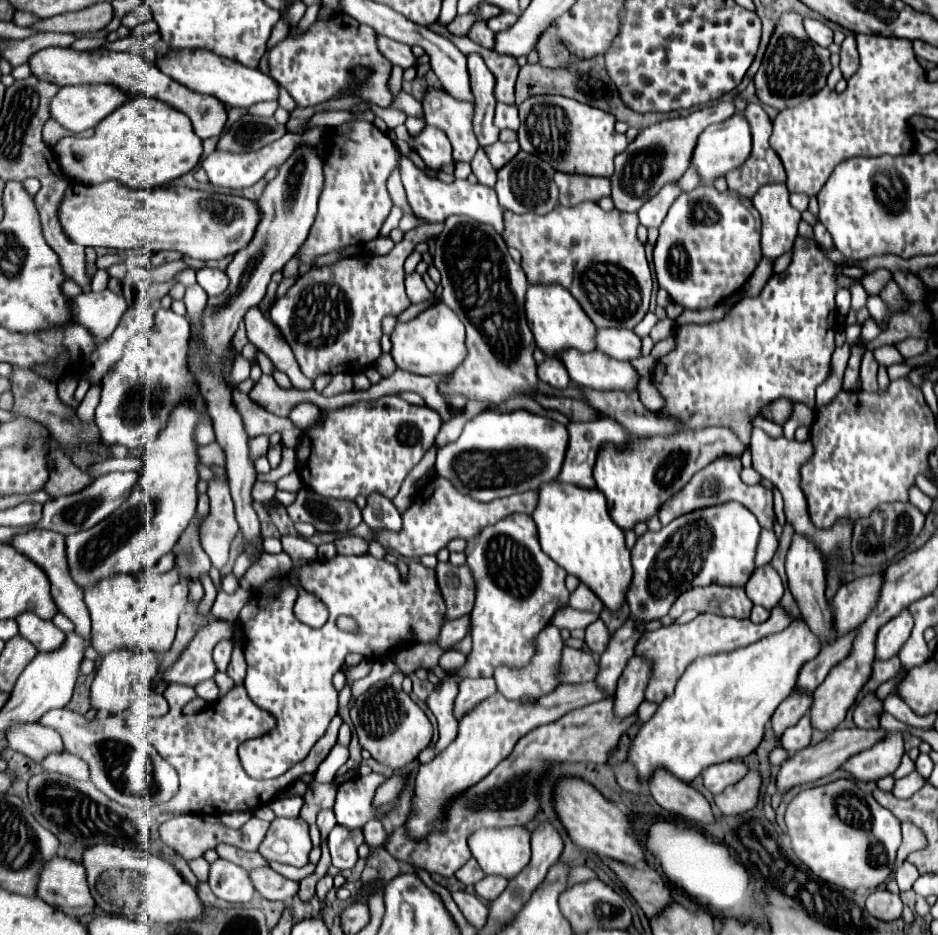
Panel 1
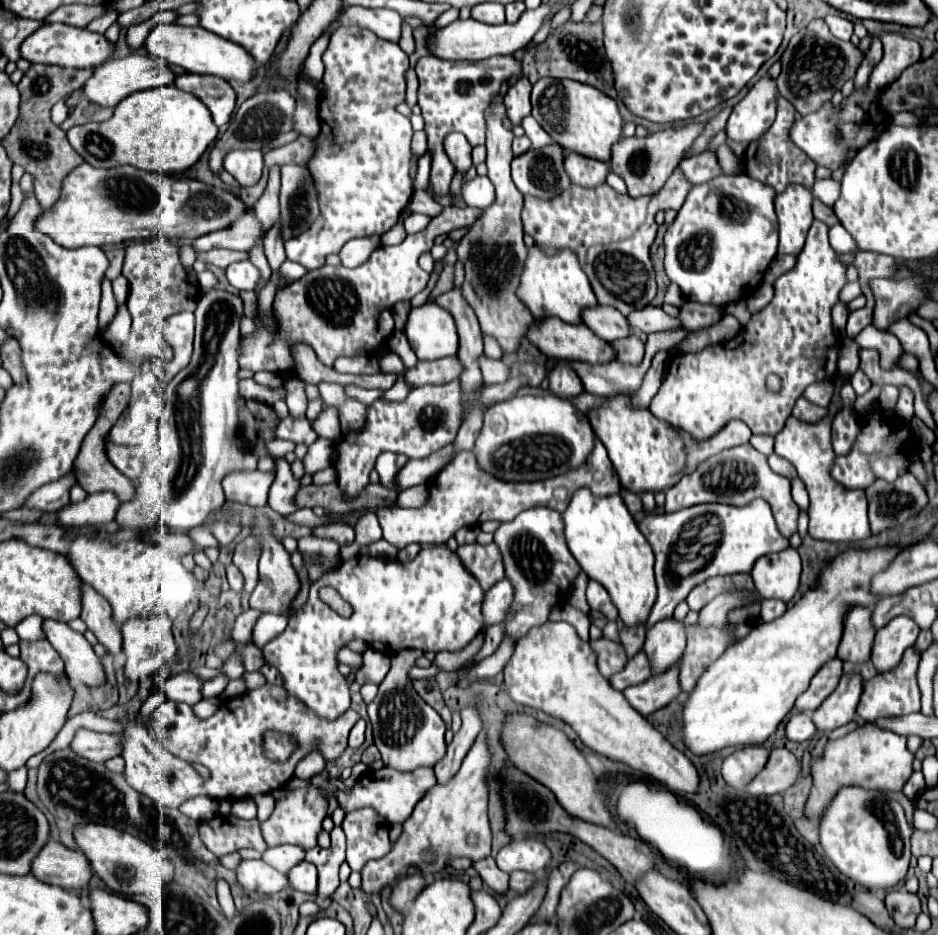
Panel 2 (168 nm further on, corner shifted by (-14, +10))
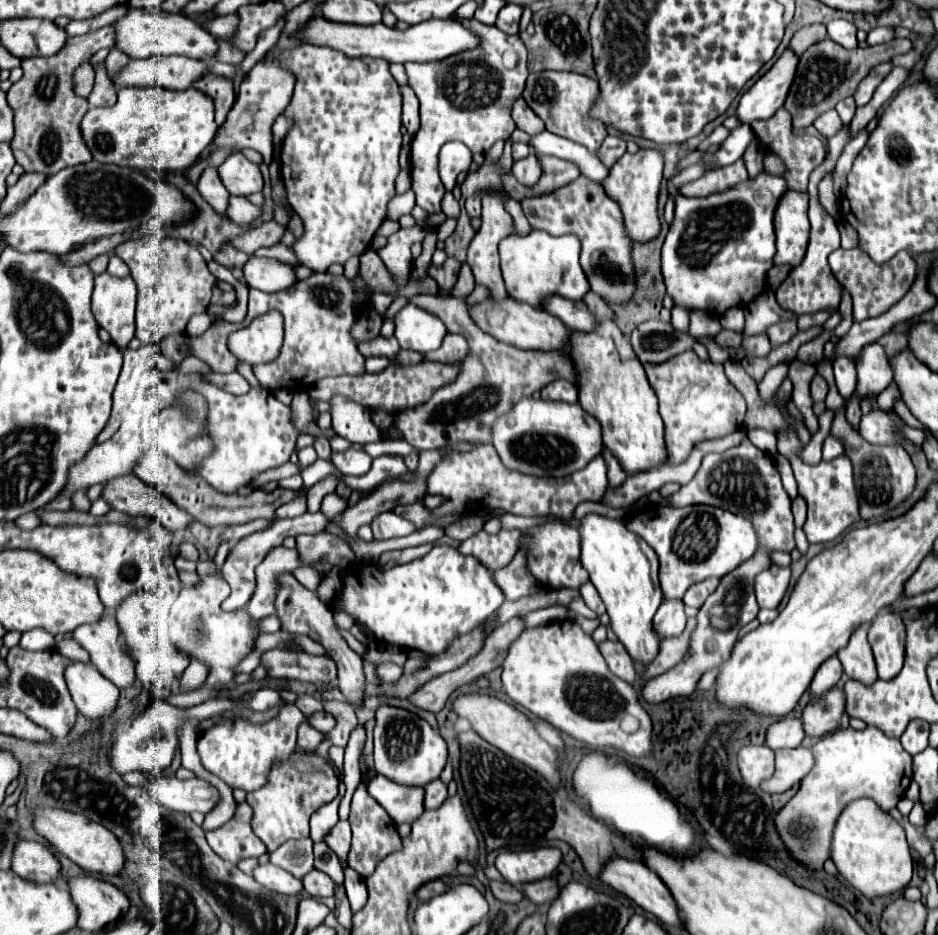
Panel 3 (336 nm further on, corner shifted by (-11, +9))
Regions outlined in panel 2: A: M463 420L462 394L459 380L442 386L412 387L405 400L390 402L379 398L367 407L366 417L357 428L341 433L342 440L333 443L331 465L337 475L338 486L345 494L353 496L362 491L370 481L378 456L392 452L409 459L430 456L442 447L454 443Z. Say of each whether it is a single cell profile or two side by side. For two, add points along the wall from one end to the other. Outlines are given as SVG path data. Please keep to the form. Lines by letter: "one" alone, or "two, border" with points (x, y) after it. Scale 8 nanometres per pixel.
A: one

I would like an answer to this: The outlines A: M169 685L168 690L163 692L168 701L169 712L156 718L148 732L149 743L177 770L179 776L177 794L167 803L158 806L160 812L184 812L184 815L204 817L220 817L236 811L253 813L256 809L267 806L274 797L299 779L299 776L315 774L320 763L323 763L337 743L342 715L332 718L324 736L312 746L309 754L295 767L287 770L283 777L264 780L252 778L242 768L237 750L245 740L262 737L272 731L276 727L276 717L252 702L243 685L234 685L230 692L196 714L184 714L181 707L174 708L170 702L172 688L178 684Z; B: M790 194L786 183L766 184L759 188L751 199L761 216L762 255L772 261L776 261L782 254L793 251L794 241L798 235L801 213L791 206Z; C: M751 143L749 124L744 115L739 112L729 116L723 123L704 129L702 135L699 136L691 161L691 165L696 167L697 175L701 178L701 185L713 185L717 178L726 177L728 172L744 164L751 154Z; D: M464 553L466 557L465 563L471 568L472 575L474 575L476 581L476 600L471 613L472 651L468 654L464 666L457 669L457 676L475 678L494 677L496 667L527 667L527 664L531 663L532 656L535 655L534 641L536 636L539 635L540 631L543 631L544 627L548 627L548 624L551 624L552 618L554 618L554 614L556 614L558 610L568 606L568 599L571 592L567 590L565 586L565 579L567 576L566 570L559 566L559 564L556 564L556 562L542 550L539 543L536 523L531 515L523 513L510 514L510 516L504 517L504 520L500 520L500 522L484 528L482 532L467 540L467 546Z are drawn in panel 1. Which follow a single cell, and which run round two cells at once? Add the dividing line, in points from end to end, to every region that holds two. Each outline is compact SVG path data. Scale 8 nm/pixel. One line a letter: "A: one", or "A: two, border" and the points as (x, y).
A: one
B: one
C: one
D: one

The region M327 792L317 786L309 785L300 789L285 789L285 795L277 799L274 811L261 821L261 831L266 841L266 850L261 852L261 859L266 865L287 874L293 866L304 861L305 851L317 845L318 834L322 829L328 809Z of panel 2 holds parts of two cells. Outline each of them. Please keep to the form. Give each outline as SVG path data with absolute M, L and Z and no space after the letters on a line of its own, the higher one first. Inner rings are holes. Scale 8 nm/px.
M309 785L300 789L285 789L285 795L277 799L274 811L264 821L261 821L261 831L267 847L291 844L300 846L304 851L317 845L318 834L322 829L328 809L327 792L317 786Z
M281 844L281 846L266 847L261 852L261 859L266 865L287 874L293 866L304 861L305 851L300 846Z

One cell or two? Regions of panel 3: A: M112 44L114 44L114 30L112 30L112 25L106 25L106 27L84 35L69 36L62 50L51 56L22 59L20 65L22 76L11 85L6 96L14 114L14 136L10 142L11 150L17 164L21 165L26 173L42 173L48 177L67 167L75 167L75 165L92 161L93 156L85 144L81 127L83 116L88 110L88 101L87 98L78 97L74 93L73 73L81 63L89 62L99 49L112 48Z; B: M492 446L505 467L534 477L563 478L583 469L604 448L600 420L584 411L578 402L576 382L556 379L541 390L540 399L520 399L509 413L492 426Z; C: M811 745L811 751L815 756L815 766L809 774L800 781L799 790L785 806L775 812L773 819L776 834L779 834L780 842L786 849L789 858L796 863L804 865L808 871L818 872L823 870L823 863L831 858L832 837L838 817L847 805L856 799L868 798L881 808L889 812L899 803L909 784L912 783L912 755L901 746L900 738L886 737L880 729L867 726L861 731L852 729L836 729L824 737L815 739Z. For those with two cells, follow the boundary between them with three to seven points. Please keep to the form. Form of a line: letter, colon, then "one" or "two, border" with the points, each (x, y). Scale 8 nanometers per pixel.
A: one
B: two, border (540, 399), (559, 401), (578, 402)
C: one

